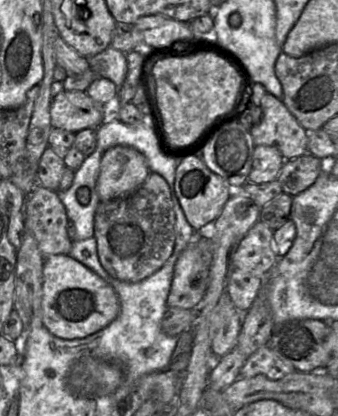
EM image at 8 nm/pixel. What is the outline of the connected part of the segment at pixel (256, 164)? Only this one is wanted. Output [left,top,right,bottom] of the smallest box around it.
[248,145,285,184]

